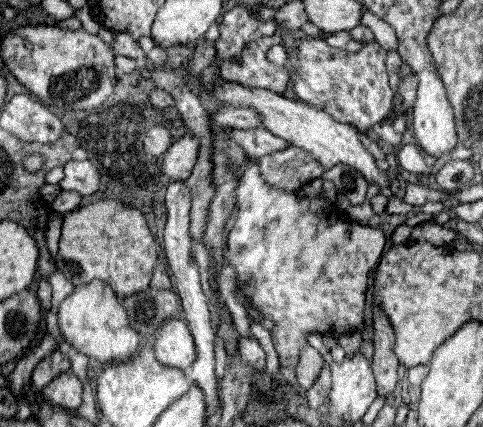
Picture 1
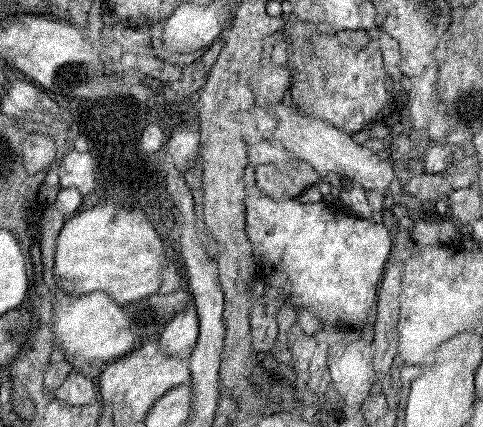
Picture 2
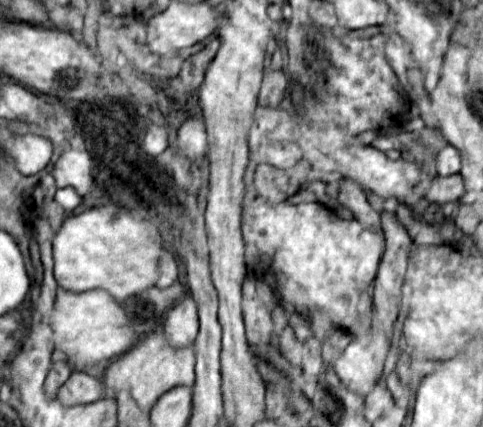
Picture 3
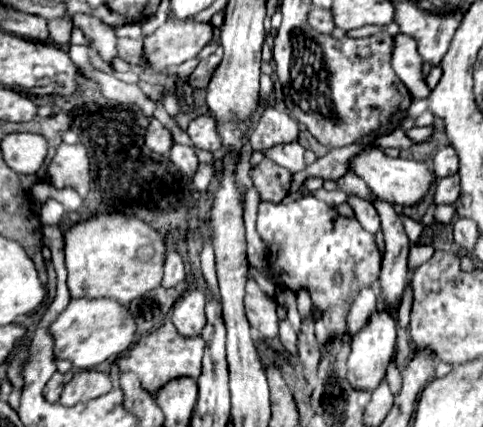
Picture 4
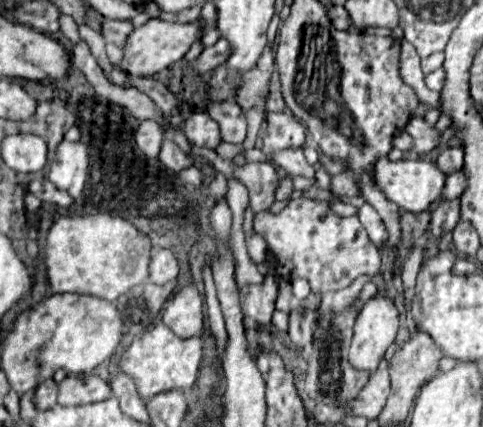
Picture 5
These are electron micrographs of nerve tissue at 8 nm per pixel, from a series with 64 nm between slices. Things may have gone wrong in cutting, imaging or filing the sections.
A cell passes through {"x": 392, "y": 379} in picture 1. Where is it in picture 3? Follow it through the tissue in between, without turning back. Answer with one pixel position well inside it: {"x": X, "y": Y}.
{"x": 398, "y": 245}

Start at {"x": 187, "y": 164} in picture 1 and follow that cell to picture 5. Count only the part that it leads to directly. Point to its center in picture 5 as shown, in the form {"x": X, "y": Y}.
{"x": 202, "y": 129}

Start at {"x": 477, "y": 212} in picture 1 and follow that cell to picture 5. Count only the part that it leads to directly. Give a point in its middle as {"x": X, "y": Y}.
{"x": 466, "y": 239}

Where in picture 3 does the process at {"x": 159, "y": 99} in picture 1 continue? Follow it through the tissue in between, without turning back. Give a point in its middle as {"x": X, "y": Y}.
{"x": 191, "y": 78}

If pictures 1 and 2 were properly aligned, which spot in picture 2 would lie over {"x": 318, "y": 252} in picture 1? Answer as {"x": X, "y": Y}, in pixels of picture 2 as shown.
{"x": 332, "y": 244}

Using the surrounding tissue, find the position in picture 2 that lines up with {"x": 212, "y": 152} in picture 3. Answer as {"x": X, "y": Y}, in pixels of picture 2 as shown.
{"x": 205, "y": 152}

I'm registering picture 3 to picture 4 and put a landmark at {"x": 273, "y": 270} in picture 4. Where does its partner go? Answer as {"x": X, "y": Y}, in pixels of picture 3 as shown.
{"x": 270, "y": 272}

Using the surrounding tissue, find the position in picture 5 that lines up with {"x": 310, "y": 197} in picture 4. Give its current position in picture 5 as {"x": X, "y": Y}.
{"x": 308, "y": 200}

